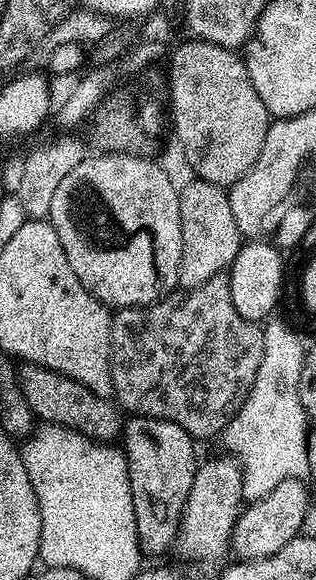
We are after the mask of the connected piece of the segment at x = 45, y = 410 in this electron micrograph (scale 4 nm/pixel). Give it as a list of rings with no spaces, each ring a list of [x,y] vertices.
[[[24,364],[19,367],[18,373],[26,402],[41,423],[65,426],[105,444],[115,443],[115,438],[121,437],[125,419],[111,397],[90,392],[86,384],[78,384],[78,380],[70,380],[70,376],[62,376],[45,366]]]

